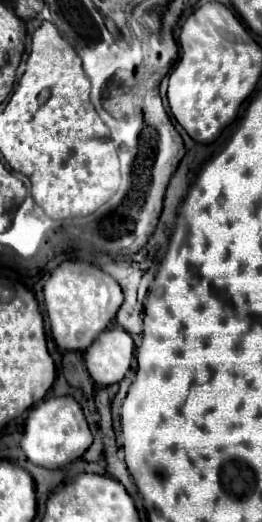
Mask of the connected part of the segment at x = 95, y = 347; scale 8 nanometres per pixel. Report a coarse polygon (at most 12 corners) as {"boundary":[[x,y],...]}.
{"boundary":[[106,329],[84,353],[98,385],[124,379],[134,357],[132,337]]}

